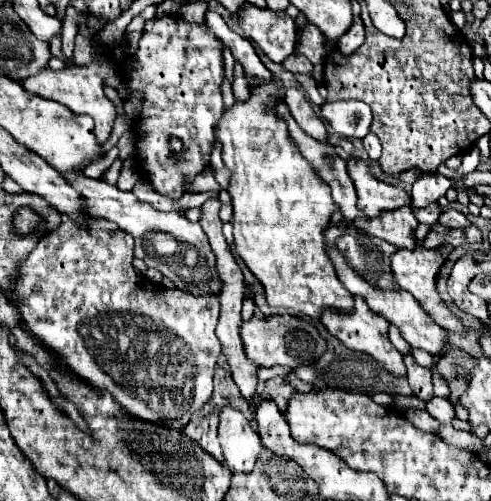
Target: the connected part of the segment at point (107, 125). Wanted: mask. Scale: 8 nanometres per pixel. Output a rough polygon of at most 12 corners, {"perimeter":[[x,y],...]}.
{"perimeter":[[105,62],[45,68],[25,90],[95,120],[105,144],[117,116],[103,94]]}

